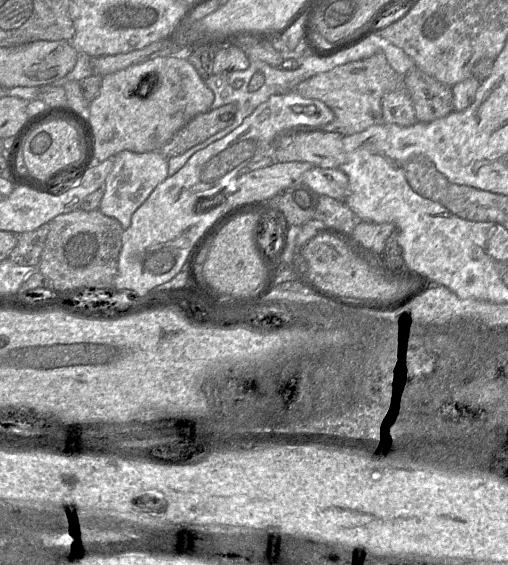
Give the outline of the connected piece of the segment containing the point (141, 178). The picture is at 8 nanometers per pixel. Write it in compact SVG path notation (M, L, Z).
M122 151L113 158L113 168L105 180L104 196L99 210L104 215L118 220L126 230L131 224L134 212L168 177L168 159L159 151L145 153Z

